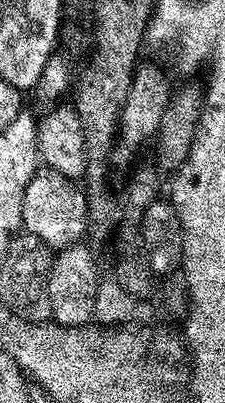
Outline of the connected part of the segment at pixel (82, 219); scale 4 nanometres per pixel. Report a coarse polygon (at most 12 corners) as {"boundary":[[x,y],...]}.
{"boundary":[[39,167],[22,229],[51,251],[87,236],[87,190]]}

